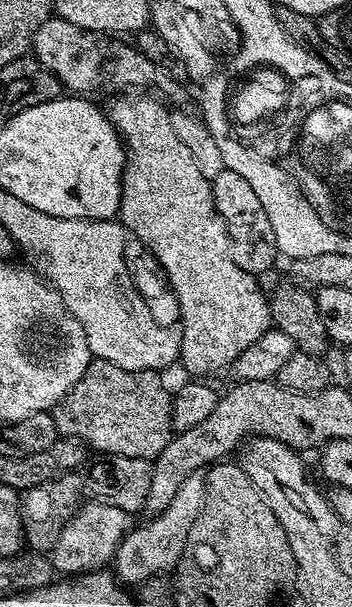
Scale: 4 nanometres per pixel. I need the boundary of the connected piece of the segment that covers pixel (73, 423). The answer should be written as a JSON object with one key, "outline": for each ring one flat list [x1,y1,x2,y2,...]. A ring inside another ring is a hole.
{"outline":[[93,359,82,379,51,410,59,436,75,439,89,450,97,449,100,455,106,455,110,449,152,453,152,441,156,441,156,449,164,449,174,436,173,394,160,377,163,376,155,369,126,371,126,367]]}

